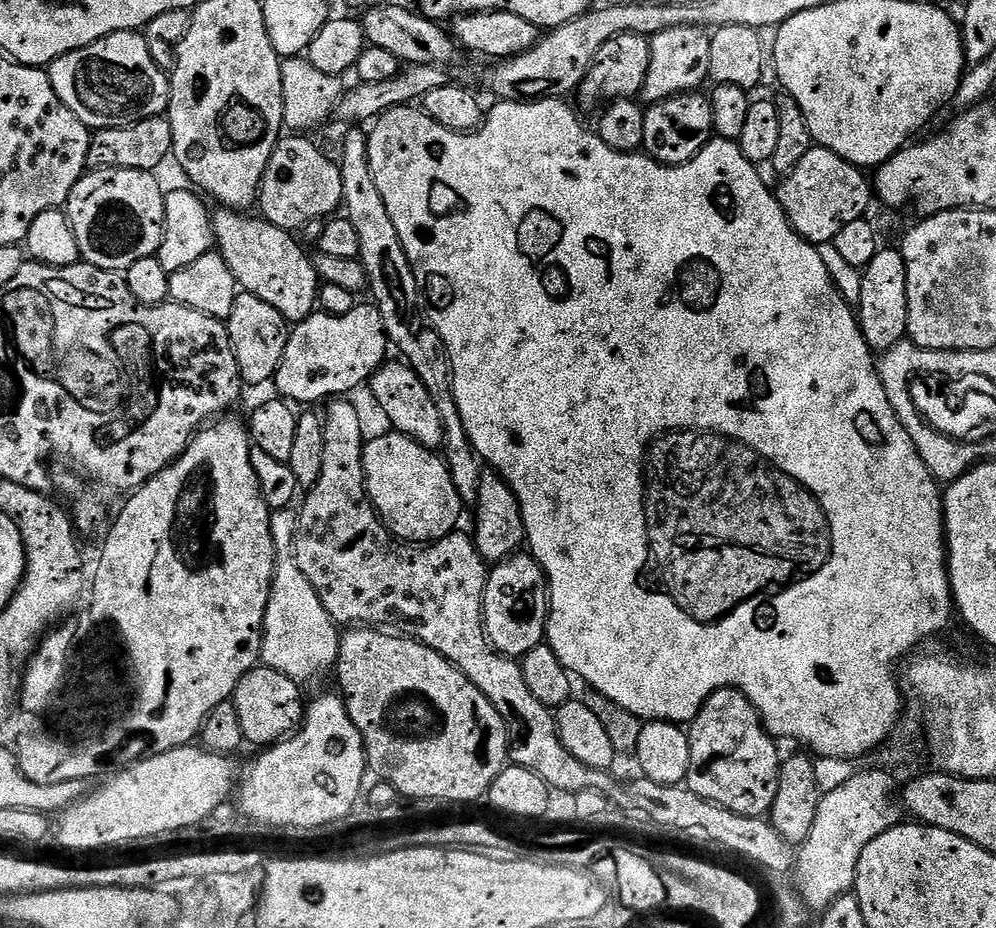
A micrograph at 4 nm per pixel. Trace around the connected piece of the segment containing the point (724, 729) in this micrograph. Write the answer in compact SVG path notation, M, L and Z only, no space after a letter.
M723 688L714 693L700 708L700 713L690 722L687 729L690 742L690 770L686 787L698 798L709 800L734 814L759 816L771 813L774 794L778 790L782 755L776 749L777 741L769 736L756 713L756 708L736 688Z

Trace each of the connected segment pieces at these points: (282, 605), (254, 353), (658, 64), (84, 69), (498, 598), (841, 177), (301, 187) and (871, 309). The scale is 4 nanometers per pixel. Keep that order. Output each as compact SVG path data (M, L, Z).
M277 508L272 513L276 573L272 579L270 602L266 606L260 659L263 667L278 670L278 674L286 674L286 678L307 686L311 680L316 680L327 672L329 675L335 669L341 633L336 621L330 618L330 614L326 614L326 606L322 606L322 598L318 598L306 574L298 570L296 518L297 513L292 508Z
M241 291L234 302L234 310L226 321L230 334L230 346L238 362L241 381L248 384L264 384L275 381L276 371L282 362L290 331L289 321L284 319L270 302L262 302L254 294Z
M674 26L654 34L650 38L650 66L639 99L651 106L683 92L703 89L704 80L709 79L711 41L712 37L705 29L694 26Z
M136 30L103 36L90 46L60 56L47 73L61 102L90 130L125 128L146 118L165 115L168 110L169 73L162 71L154 58L150 58L150 46L146 46L143 35Z
M531 554L501 560L489 571L484 587L484 632L502 656L522 658L534 646L545 643L548 631L548 580Z
M813 146L779 181L780 188L775 189L776 201L782 206L786 218L792 223L792 229L811 244L830 244L845 226L855 220L865 219L864 211L868 203L874 200L874 188L863 171L855 164L846 162L838 154L819 146Z
M288 134L270 154L266 174L260 183L258 212L274 226L296 234L311 219L327 221L341 211L342 174L339 163L300 134Z
M881 247L863 268L860 281L862 282L858 305L860 329L873 353L883 354L908 335L906 262L900 251L895 247Z

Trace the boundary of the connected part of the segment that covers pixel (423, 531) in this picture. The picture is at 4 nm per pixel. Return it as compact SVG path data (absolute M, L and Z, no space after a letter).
M388 430L385 436L376 436L364 446L364 484L368 488L368 497L374 506L385 528L395 539L413 546L435 544L437 540L446 538L451 532L457 531L460 511L466 508L460 499L458 490L454 490L454 482L450 478L450 470L444 462L443 455L433 449L423 448L409 436L395 430Z

